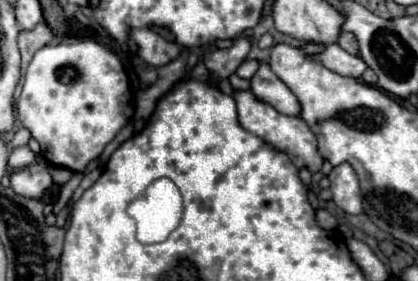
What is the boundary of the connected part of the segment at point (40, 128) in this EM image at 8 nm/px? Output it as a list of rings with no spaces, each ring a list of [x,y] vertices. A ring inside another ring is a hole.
[[[94,40],[40,48],[24,78],[18,98],[20,124],[40,144],[40,154],[54,166],[82,172],[134,114],[128,74],[116,54]]]

